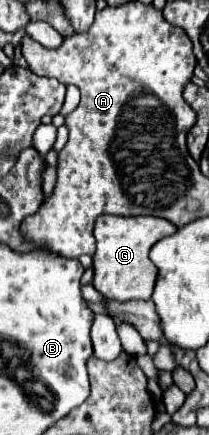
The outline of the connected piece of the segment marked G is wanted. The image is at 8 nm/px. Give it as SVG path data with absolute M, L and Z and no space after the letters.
M97 217L93 231L97 239L97 251L93 255L93 287L101 295L117 301L151 299L157 271L153 271L153 263L149 263L149 251L157 241L173 235L175 231L177 227L161 217Z

